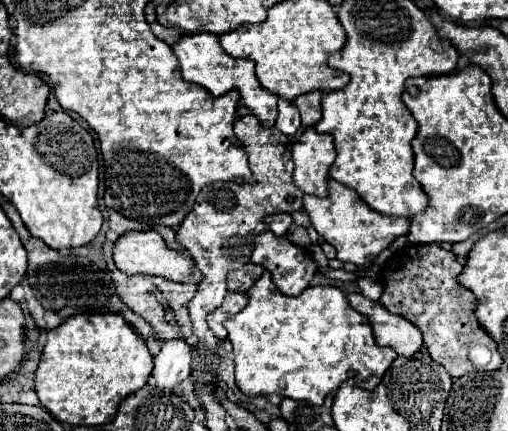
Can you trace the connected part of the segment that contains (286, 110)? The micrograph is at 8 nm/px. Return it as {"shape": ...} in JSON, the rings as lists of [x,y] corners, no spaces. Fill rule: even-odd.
{"shape":[[[280,97],[278,101],[278,119],[276,119],[276,129],[280,129],[284,135],[294,135],[300,127],[300,113],[298,109]]]}

